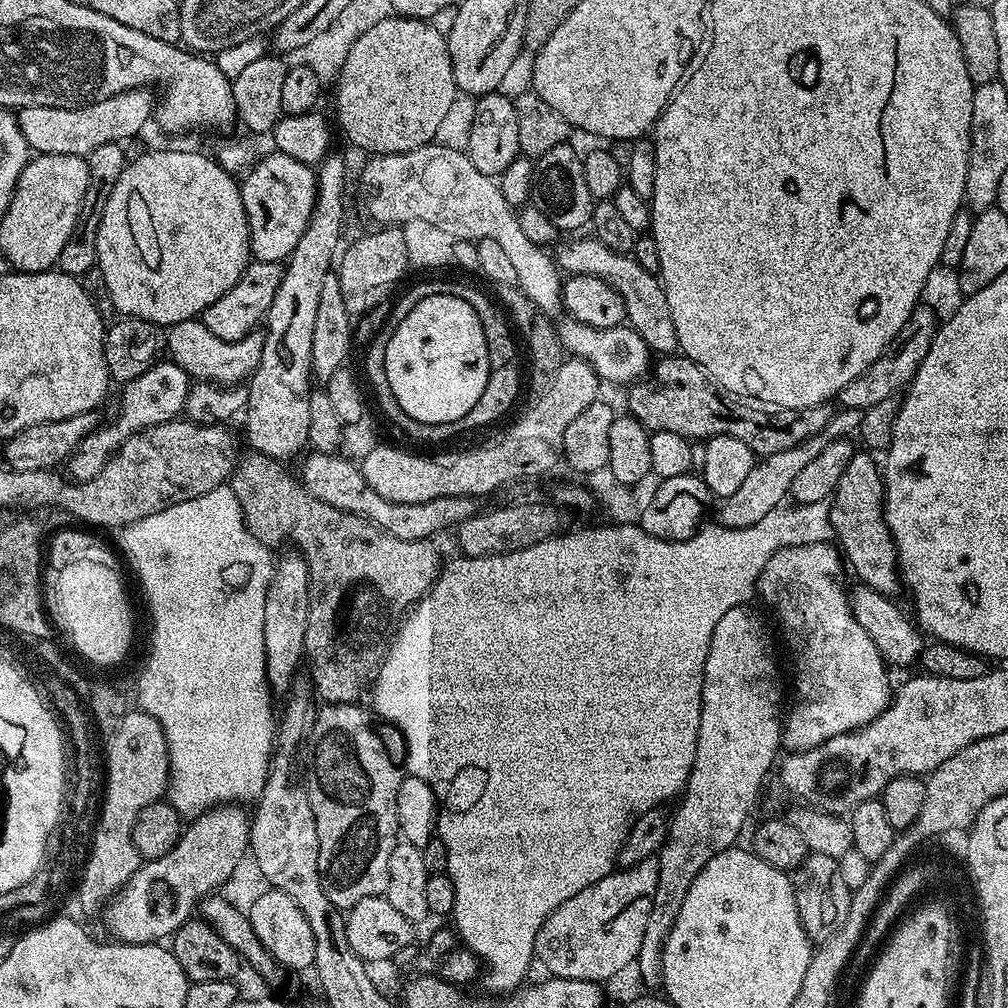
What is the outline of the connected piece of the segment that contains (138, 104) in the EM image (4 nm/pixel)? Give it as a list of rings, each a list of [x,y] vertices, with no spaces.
[[[135,88],[81,108],[30,106],[19,109],[15,118],[33,153],[41,156],[70,154],[87,158],[94,150],[98,150],[98,146],[125,142],[131,136],[138,135],[147,126],[148,120],[150,124],[154,116],[154,96],[150,93],[148,88]]]

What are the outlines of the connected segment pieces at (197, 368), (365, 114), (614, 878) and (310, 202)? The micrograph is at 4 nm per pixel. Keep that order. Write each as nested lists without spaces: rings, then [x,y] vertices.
[[[203,319],[183,320],[167,329],[167,355],[171,363],[186,373],[196,382],[211,382],[221,386],[231,386],[247,381],[260,365],[264,337],[260,334],[249,334],[229,344],[222,338],[214,338],[210,330],[206,330]]]
[[[393,14],[351,46],[334,87],[336,120],[354,147],[367,154],[405,152],[439,137],[458,89],[445,33],[434,25]]]
[[[650,856],[637,865],[613,870],[606,878],[578,890],[574,898],[566,898],[558,910],[554,910],[542,922],[536,935],[535,959],[544,963],[545,973],[562,980],[589,980],[595,984],[612,980],[619,972],[624,972],[635,965],[642,950],[642,934],[646,934],[646,921],[654,902],[654,890],[658,886],[658,859]]]
[[[275,150],[269,152],[269,156],[264,156],[261,160],[259,157],[247,169],[243,177],[245,180],[242,180],[240,184],[240,193],[242,194],[242,206],[246,210],[248,219],[248,247],[251,255],[262,262],[280,264],[287,261],[294,246],[298,246],[298,238],[306,234],[306,226],[310,222],[316,201],[316,173],[313,165],[297,162],[296,159],[290,158],[290,154],[282,154]]]

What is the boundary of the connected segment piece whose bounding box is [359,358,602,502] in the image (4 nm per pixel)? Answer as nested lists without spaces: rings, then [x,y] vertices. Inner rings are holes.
[[[572,358],[568,367],[556,377],[551,392],[536,404],[536,408],[510,434],[501,435],[493,444],[481,448],[464,448],[461,452],[441,450],[433,461],[418,460],[403,453],[388,451],[383,444],[372,448],[359,465],[375,493],[390,502],[430,502],[430,498],[471,496],[481,498],[508,484],[511,480],[524,480],[527,476],[540,476],[557,463],[564,454],[566,430],[586,406],[597,403],[602,381],[584,360]]]

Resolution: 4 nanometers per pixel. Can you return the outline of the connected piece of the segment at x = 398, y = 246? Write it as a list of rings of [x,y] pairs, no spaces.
[[[380,226],[375,230],[377,232],[368,232],[365,236],[358,237],[338,256],[338,267],[334,275],[338,278],[338,286],[342,286],[342,299],[346,301],[346,310],[353,318],[360,318],[371,308],[378,307],[387,298],[388,291],[403,278],[404,271],[409,271],[410,268],[402,227]]]

